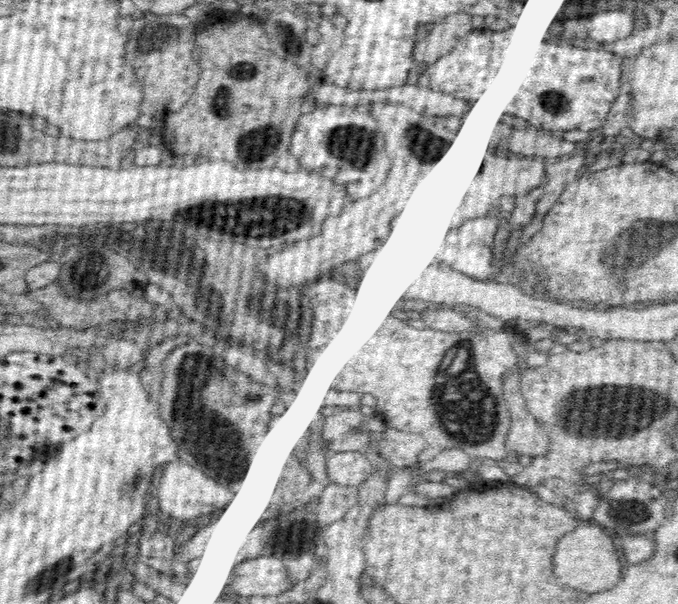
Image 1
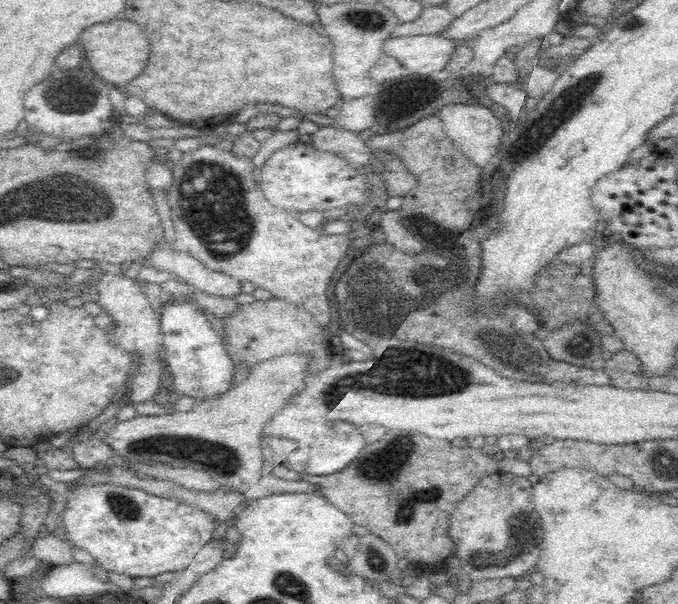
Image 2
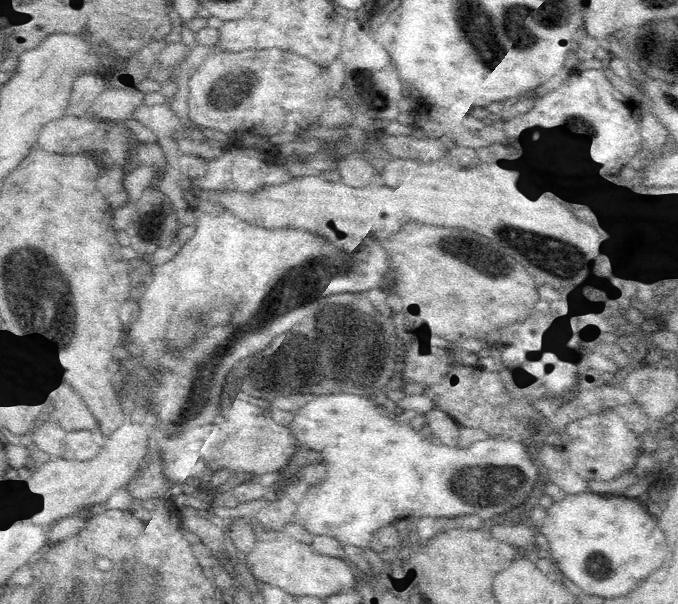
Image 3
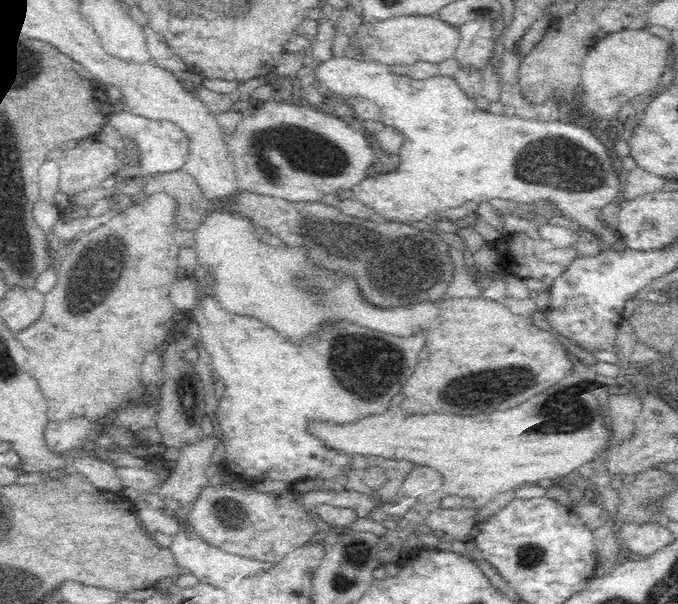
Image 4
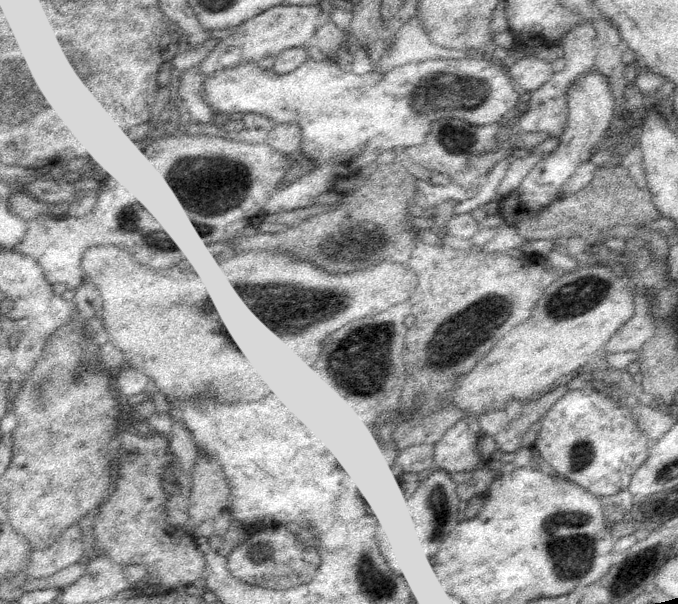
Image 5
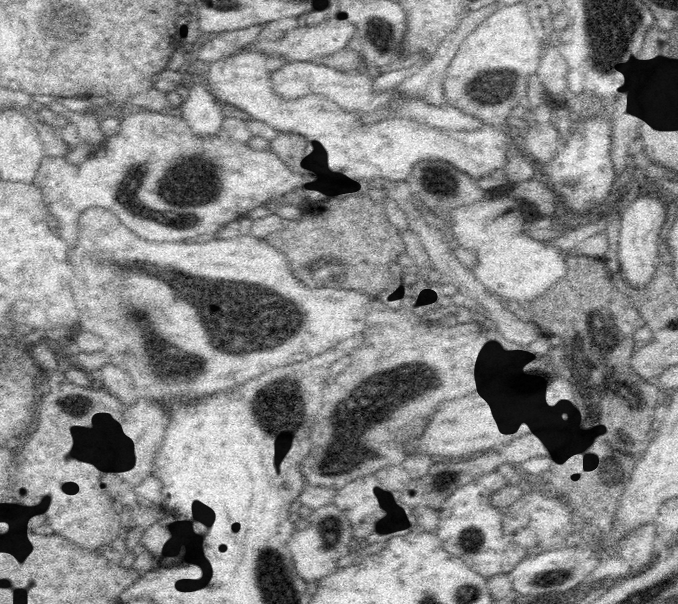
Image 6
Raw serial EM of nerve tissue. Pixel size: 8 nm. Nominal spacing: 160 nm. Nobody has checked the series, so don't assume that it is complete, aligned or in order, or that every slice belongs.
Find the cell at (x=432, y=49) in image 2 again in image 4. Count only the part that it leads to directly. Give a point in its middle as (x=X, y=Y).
(x=402, y=40)

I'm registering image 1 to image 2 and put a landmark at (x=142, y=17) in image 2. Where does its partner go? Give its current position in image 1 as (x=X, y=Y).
(x=558, y=593)

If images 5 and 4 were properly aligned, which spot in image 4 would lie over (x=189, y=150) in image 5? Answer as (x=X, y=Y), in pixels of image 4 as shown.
(x=300, y=116)

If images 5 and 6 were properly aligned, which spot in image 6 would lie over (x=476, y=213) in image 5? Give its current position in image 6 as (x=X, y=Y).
(x=437, y=273)

